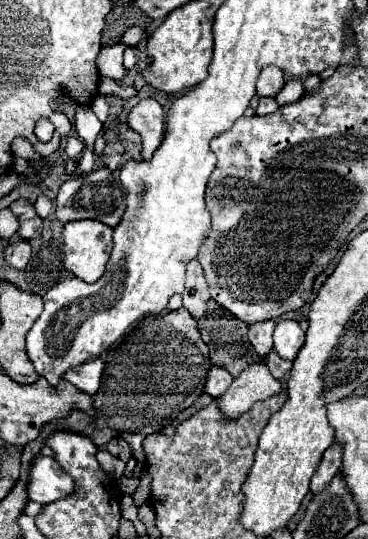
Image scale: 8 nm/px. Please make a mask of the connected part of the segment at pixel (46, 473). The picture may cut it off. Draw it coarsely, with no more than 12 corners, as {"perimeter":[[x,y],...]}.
{"perimeter":[[54,458],[32,460],[28,500],[48,504],[72,494]]}

